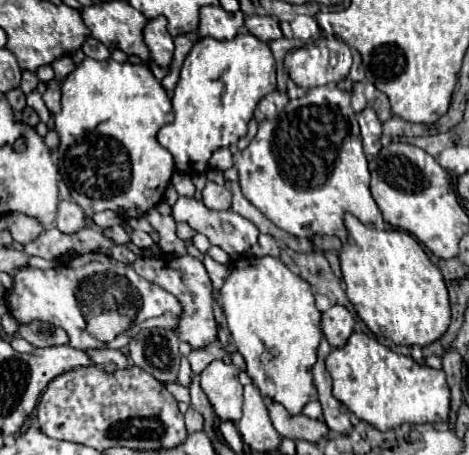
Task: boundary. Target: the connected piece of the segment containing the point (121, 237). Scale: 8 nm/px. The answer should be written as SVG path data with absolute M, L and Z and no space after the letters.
M115 225L115 227L109 227L109 229L103 229L103 235L107 239L111 239L115 245L127 245L131 241L131 237L123 231L121 225Z

